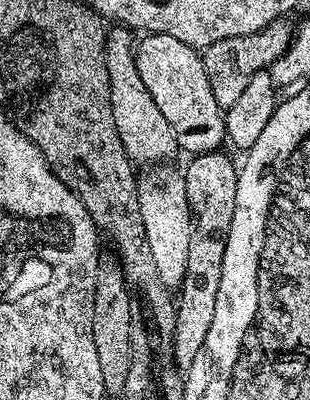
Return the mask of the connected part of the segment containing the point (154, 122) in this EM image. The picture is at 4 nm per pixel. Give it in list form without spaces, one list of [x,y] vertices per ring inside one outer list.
[[[121,24],[114,25],[105,35],[105,59],[111,84],[111,108],[115,112],[115,128],[119,128],[119,136],[123,140],[123,148],[129,153],[129,161],[134,164],[149,161],[155,162],[153,164],[160,163],[160,158],[169,149],[174,149],[175,143],[172,137],[166,136],[167,127],[163,112],[159,112],[159,104],[155,104],[151,92],[147,90],[147,84],[143,84],[143,79],[139,77],[134,31]]]

